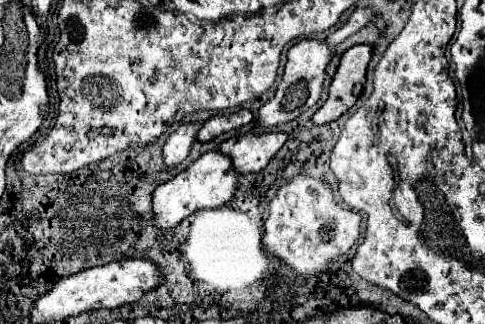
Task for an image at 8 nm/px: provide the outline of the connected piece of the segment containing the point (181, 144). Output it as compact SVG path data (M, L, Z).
M188 122L188 124L182 124L176 132L172 132L164 144L164 162L166 166L176 166L180 162L186 160L194 140L196 140L196 134L200 130L200 124L198 122Z

